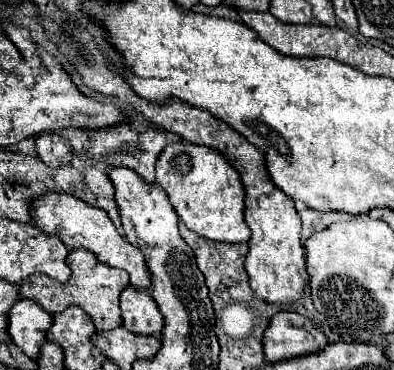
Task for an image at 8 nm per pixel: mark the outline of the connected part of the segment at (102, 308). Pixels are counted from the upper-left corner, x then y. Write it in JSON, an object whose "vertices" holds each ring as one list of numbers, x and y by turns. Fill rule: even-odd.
{"vertices":[[75,249,67,255,67,265,71,267,71,277,67,283,57,283,51,281,47,275,35,275,29,277,27,281,21,283,19,297,21,299,31,299,37,305,41,305,47,313,55,315,65,311,71,305,81,307,91,319,93,325,99,331,109,331,117,329,121,325,121,307,119,307,119,295,125,287,129,287,129,275,121,269,113,269,109,265,101,265,93,253,85,249]]}

